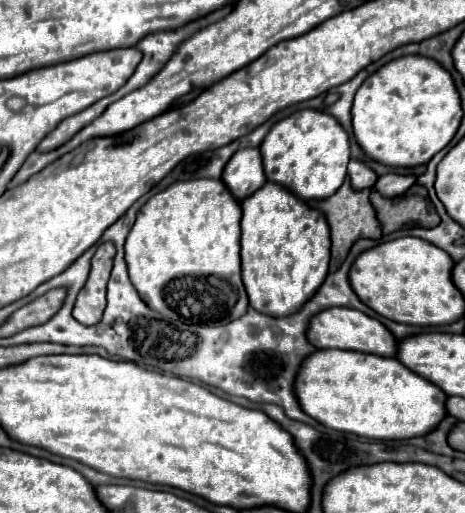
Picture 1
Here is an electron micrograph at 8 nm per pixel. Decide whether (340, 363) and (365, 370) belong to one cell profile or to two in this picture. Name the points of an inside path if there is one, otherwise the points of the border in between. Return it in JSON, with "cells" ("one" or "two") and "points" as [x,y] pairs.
{"cells":"one","points":[[353,367]]}

